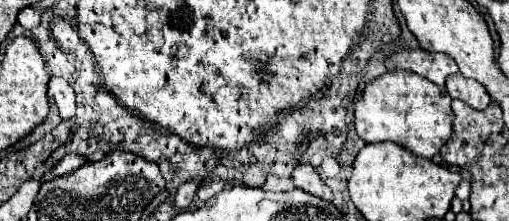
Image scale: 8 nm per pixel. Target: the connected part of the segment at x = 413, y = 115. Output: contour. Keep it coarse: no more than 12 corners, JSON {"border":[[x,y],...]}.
{"border":[[410,71],[368,83],[354,105],[366,143],[434,157],[452,97]]}

